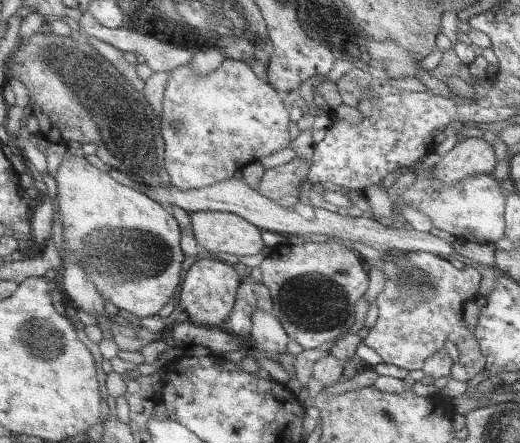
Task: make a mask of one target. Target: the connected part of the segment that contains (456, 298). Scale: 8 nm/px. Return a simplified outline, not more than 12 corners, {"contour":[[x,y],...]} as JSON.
{"contour":[[388,251],[377,318],[361,343],[406,371],[458,350],[448,377],[486,358],[462,307],[478,271]]}

